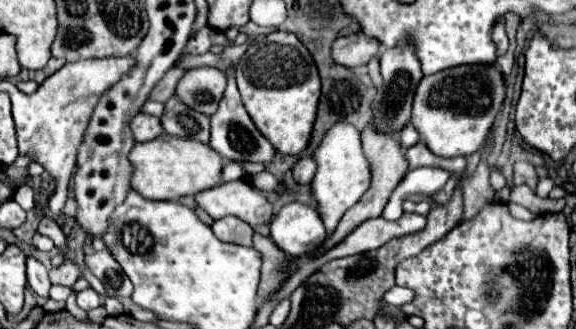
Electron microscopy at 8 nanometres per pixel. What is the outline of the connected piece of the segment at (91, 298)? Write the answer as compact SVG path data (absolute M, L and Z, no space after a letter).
M89 287L89 289L77 293L77 305L79 305L83 311L89 311L89 309L99 307L99 305L101 305L101 299L99 299L97 291Z

